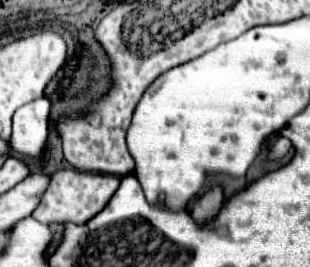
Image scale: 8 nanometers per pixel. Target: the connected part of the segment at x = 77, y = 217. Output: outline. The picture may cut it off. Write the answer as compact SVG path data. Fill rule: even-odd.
M59 169L51 175L49 187L41 197L41 203L35 209L35 219L49 225L49 223L85 223L93 215L97 215L107 201L113 197L113 193L119 187L117 175L105 175L105 173L85 173L77 169Z

